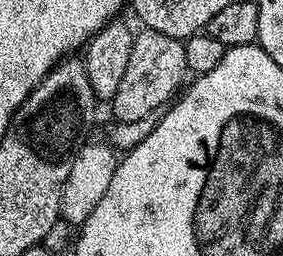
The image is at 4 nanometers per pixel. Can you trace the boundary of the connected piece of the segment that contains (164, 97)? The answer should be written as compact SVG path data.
M141 30L134 41L134 49L130 51L130 65L126 65L122 85L118 85L118 93L110 101L110 107L120 123L138 122L155 110L167 108L185 86L189 75L186 49L181 40L166 37L166 33Z

